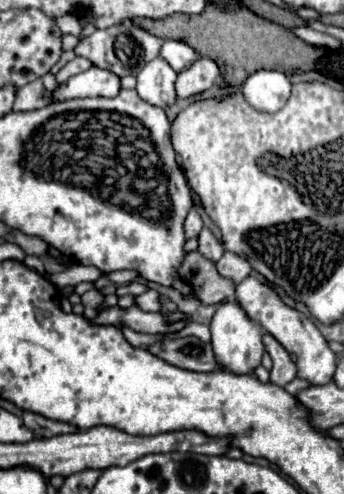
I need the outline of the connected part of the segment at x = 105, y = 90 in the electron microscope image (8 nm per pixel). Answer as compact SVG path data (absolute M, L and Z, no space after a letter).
M92 66L88 72L72 76L66 84L62 84L54 92L54 100L70 100L70 98L88 98L88 96L104 96L112 98L120 92L120 78L114 72Z

